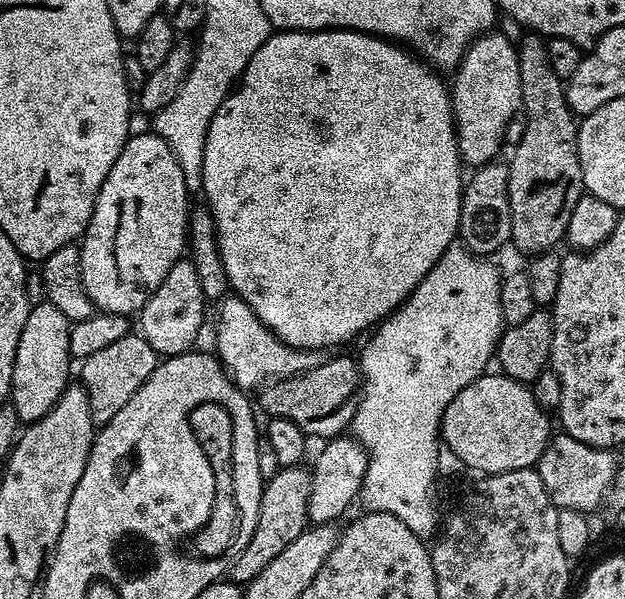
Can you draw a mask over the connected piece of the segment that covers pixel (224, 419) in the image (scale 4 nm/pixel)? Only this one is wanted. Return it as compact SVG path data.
M216 402L199 403L191 412L191 426L196 433L198 444L208 457L212 465L213 477L216 482L214 494L214 510L217 515L210 517L209 521L192 537L193 552L201 558L219 558L227 554L227 549L233 546L237 532L238 506L235 497L234 467L232 465L232 419L223 406Z

